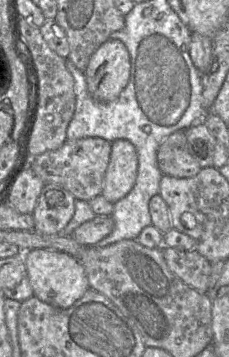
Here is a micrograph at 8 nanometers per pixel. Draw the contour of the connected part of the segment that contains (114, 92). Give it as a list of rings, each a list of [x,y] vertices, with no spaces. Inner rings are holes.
[[[109,38],[91,55],[84,72],[91,96],[100,102],[116,100],[131,75],[130,54],[119,39]]]

